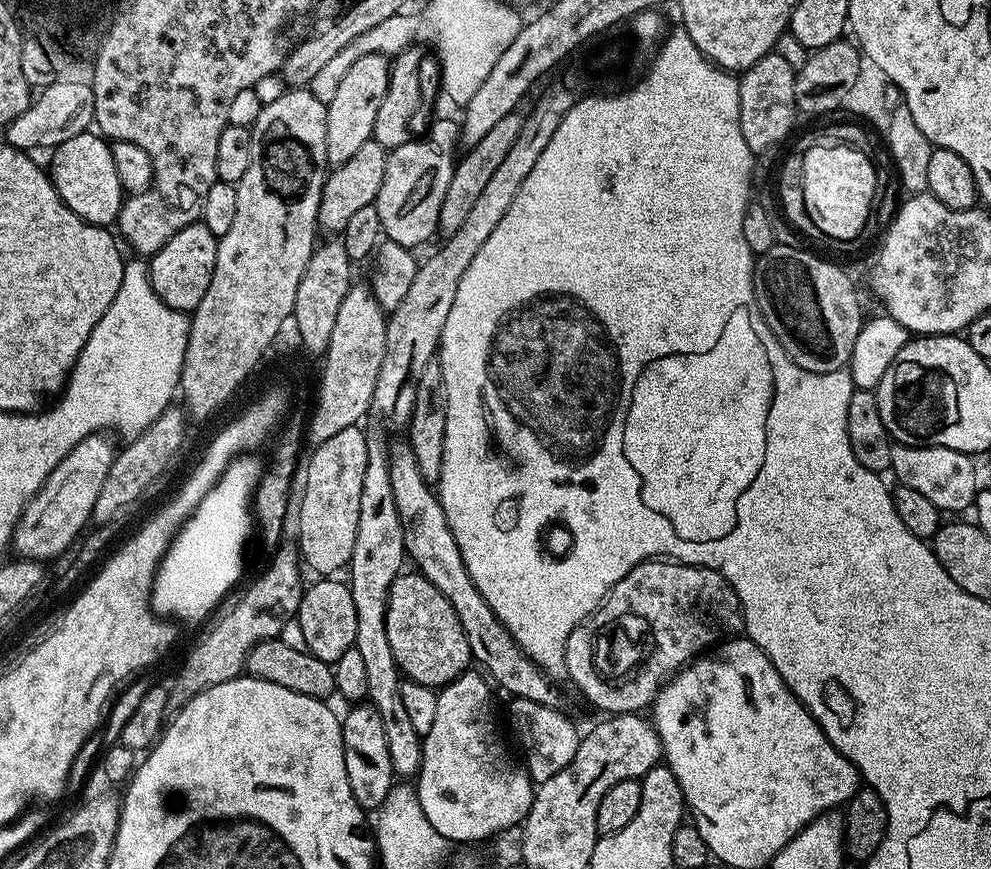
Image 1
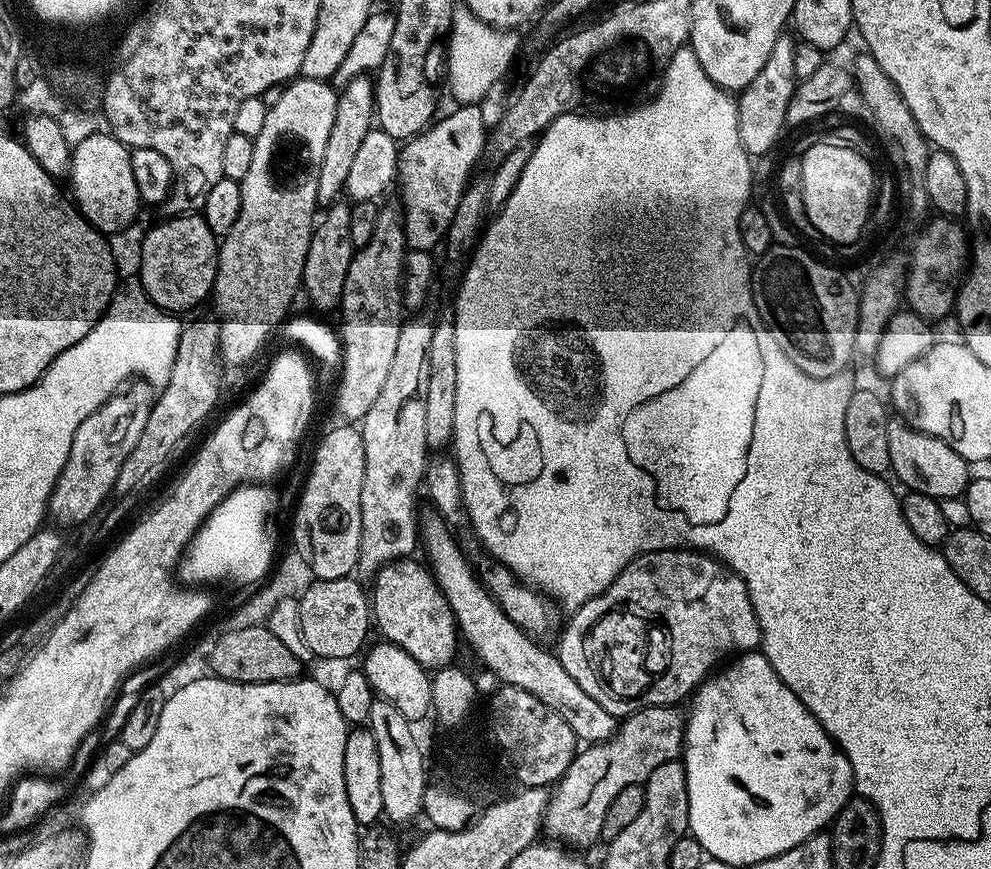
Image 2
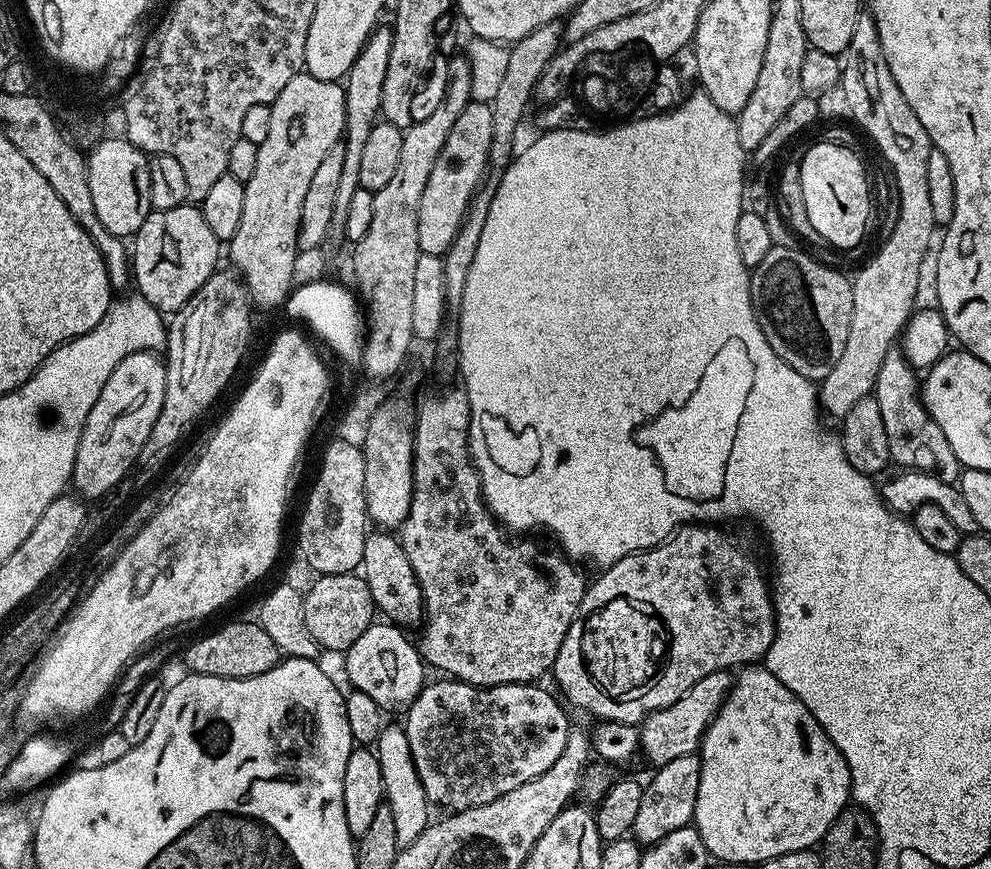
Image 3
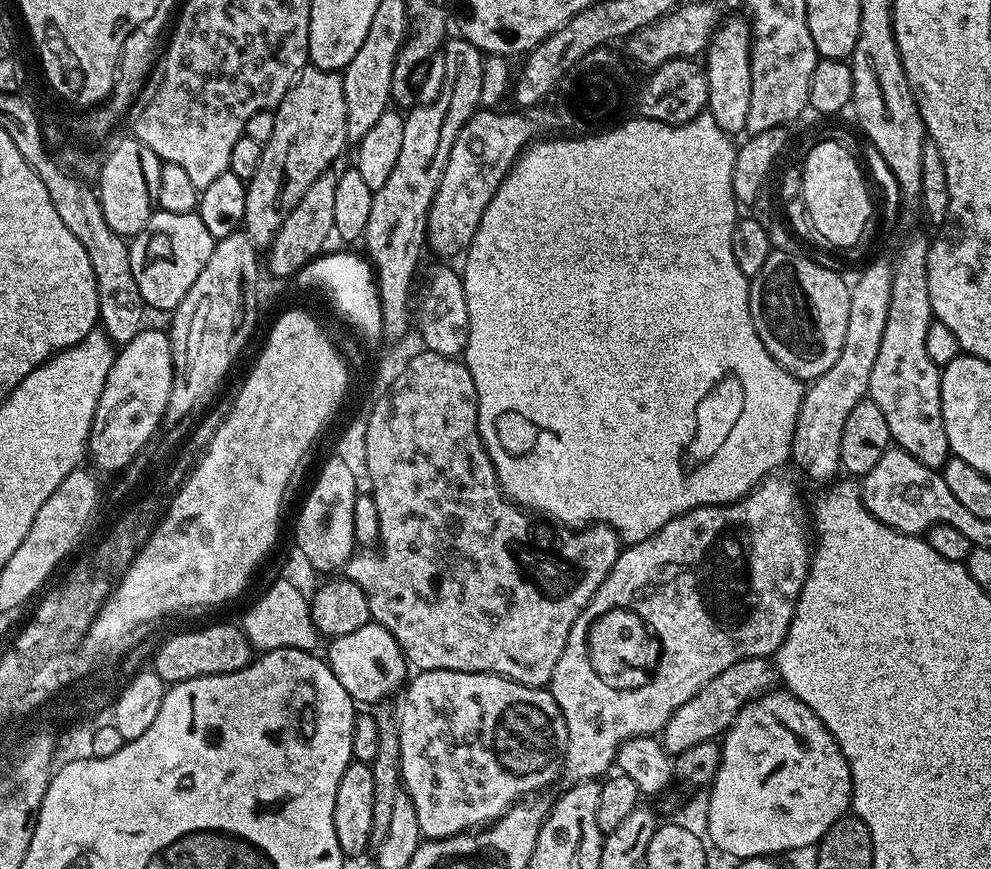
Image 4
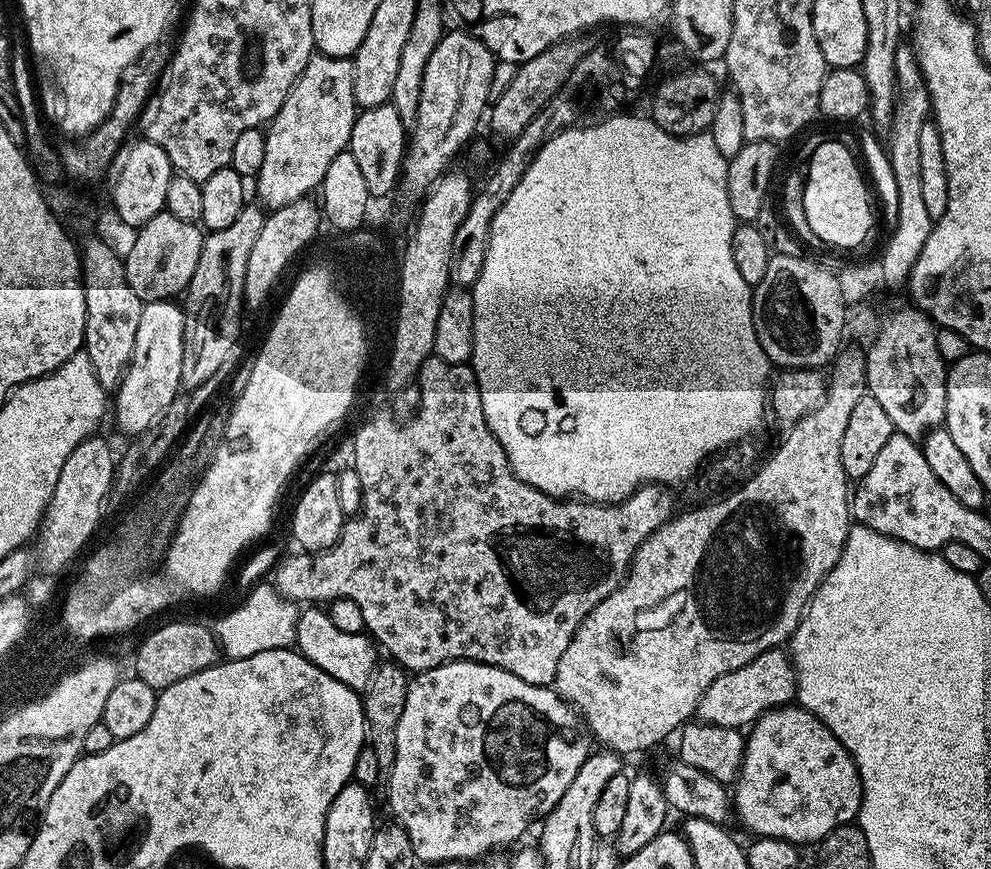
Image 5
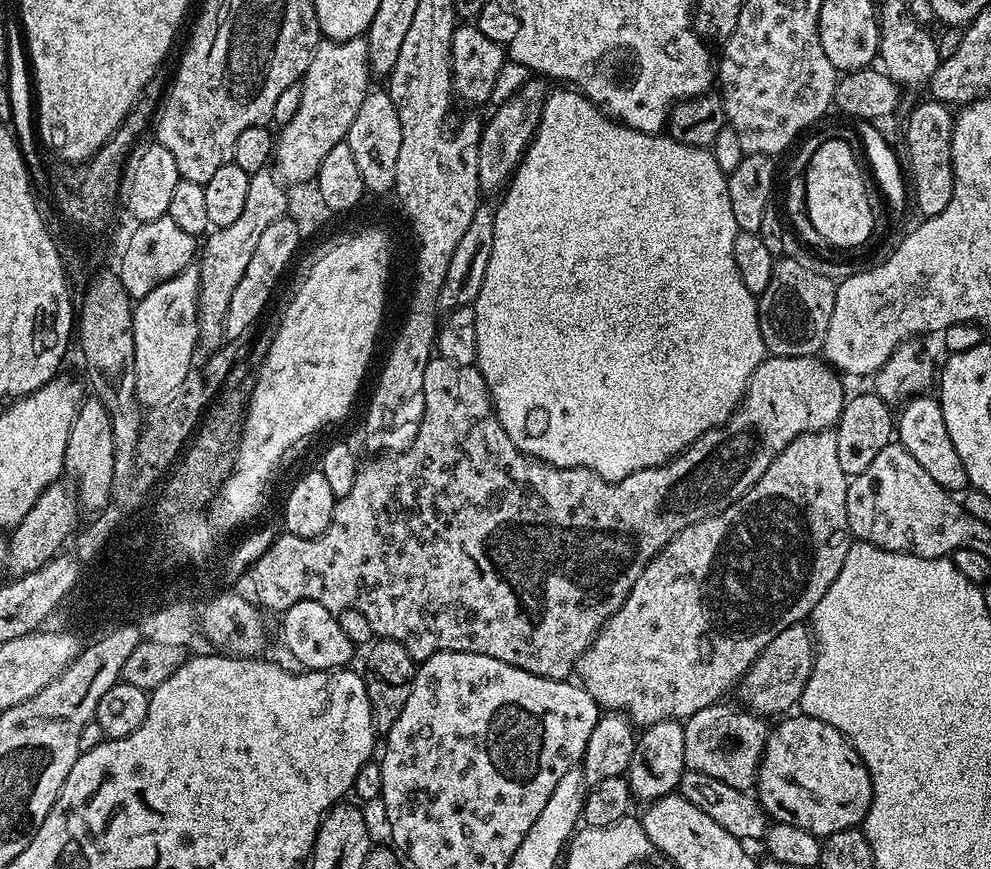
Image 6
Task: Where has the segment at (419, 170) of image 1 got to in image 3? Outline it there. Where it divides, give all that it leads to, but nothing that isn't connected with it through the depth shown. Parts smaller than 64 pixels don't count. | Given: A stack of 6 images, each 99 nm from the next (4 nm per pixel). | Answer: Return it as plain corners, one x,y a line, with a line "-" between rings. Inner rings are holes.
490,103
468,104
466,110
458,114
458,122
454,122
450,138
446,138
446,146
442,146
438,162
434,162
434,170
430,170
430,178
426,178
426,190
422,190
422,202
418,206
418,246
421,252
443,257
446,250
450,250
450,242
454,242
458,235
472,196
486,175
491,137

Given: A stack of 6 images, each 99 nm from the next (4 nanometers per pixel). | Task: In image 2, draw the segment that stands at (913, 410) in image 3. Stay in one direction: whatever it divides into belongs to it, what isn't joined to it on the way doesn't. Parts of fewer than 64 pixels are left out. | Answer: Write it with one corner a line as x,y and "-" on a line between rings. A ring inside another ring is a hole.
899,418
889,419
888,433
890,434
890,462
892,463
890,472
905,484
903,486
905,489
933,496
938,501
963,497
970,479
969,461
961,458
946,442
925,432
914,430

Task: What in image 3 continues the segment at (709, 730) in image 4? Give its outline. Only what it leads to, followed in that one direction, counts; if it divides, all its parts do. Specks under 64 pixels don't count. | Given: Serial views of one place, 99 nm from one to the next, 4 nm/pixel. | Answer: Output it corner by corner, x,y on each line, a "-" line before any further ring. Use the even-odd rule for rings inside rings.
728,670
706,674
706,678
698,678
698,682
694,682
694,686
690,686
690,690
686,690
686,694
678,698
678,702
654,710
644,717
639,725
640,746
643,755
648,755
652,766
665,764
674,758
683,758
685,754
697,754
710,722
716,717
728,691
732,689
733,679
733,673

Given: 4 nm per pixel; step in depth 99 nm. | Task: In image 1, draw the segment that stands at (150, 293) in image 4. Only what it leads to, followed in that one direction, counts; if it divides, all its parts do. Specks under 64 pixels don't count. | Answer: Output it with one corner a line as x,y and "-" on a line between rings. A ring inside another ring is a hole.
197,222
178,230
178,234
174,234
174,238
162,246
162,250
151,256
148,266
150,282
156,296
162,298
166,306
191,314
196,311
198,302
206,298
206,290
210,290
210,278
214,278
217,239
203,222

